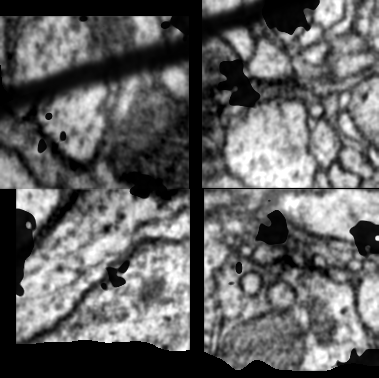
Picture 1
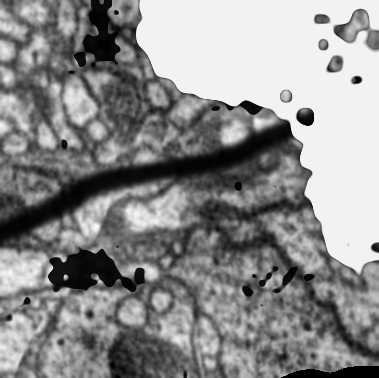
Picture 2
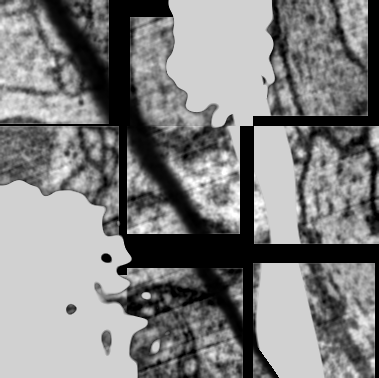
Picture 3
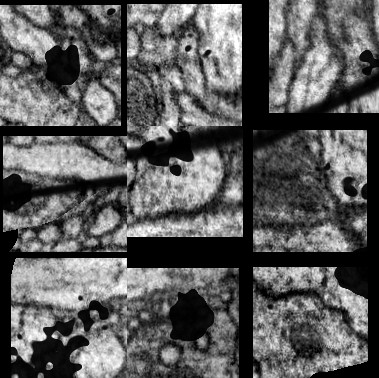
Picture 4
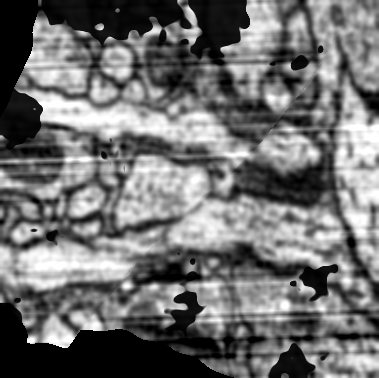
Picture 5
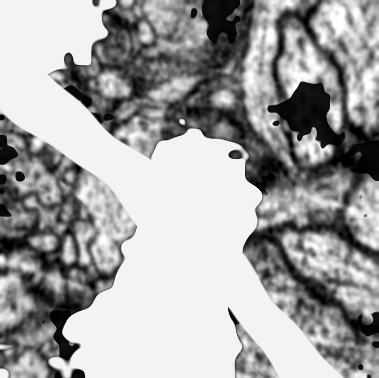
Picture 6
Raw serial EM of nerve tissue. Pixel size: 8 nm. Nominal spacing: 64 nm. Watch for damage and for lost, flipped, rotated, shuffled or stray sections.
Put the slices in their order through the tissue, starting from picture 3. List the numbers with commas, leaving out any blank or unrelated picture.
3, 5, 4, 1, 2, 6

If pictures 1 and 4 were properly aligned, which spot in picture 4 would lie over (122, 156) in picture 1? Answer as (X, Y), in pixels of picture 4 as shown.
(310, 188)

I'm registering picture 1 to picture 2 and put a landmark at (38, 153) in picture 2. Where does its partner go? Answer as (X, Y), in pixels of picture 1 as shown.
(376, 50)

